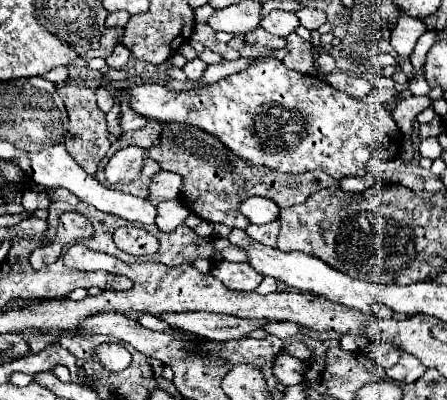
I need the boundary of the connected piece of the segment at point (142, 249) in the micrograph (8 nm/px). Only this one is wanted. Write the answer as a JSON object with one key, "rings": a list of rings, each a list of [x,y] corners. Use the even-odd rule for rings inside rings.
{"rings":[[[118,227],[114,231],[114,243],[124,253],[128,253],[128,255],[134,253],[136,257],[152,255],[160,247],[160,243],[154,235],[150,235],[144,229],[138,229],[138,227]]]}

